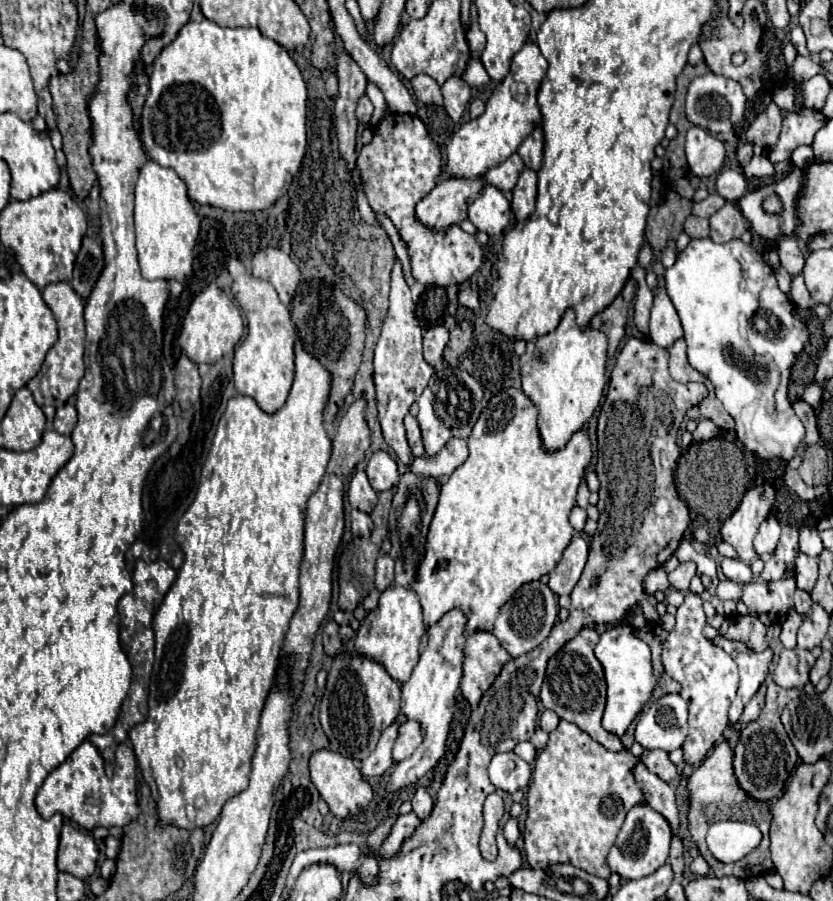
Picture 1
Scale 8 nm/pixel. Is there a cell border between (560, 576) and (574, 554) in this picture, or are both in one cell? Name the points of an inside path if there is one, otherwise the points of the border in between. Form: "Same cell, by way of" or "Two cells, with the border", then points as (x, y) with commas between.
Same cell, by way of (563, 565)

